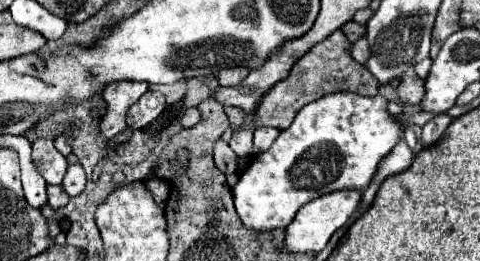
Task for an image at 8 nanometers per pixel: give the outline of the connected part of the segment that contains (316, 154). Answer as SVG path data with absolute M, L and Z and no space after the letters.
M331 93L327 97L321 97L305 105L297 113L295 123L283 129L275 139L275 143L265 153L255 155L247 171L239 175L239 181L233 187L233 199L243 225L255 231L271 231L277 227L283 229L293 221L295 213L315 197L345 189L365 191L371 179L375 177L379 163L397 145L401 135L403 129L397 125L395 117L387 111L387 99L381 95L363 97L355 93Z

